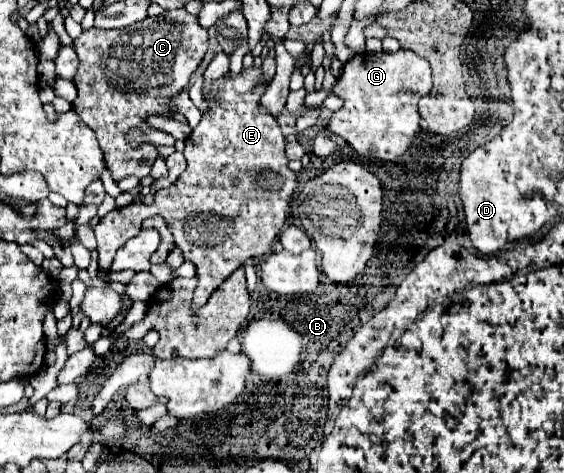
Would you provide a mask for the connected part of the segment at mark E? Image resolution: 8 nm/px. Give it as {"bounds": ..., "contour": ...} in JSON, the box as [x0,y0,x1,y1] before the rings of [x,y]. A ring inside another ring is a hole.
{"bounds":[94,67,296,313],"contour":[[[250,67],[242,69],[238,75],[226,73],[224,77],[216,79],[210,91],[204,95],[208,103],[208,111],[202,115],[202,121],[192,129],[186,139],[184,157],[188,161],[186,171],[172,183],[168,189],[156,191],[154,203],[132,203],[126,207],[116,207],[100,223],[94,227],[94,235],[98,241],[98,265],[108,271],[108,265],[114,259],[114,253],[130,239],[140,233],[140,225],[146,217],[162,215],[166,227],[174,235],[174,245],[182,251],[184,261],[194,263],[198,287],[192,299],[192,313],[214,293],[216,285],[220,285],[228,275],[232,275],[246,259],[262,259],[272,253],[272,245],[276,243],[284,221],[286,211],[290,207],[290,199],[296,191],[296,175],[288,169],[288,157],[284,153],[284,135],[278,127],[276,117],[268,109],[260,105],[260,97],[264,95],[268,81],[262,81],[262,69]]]}

